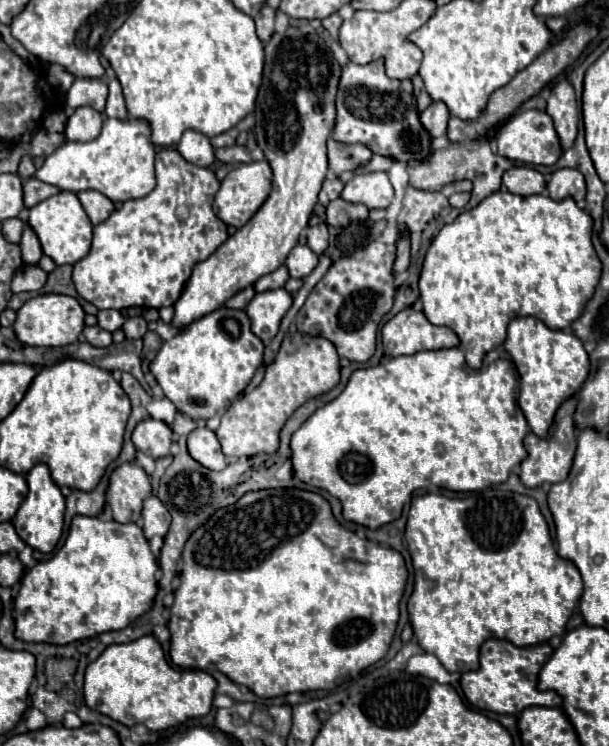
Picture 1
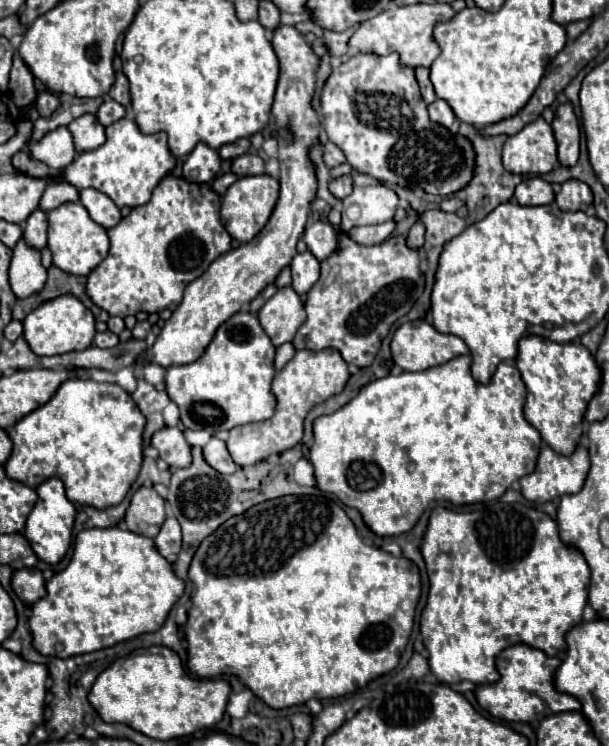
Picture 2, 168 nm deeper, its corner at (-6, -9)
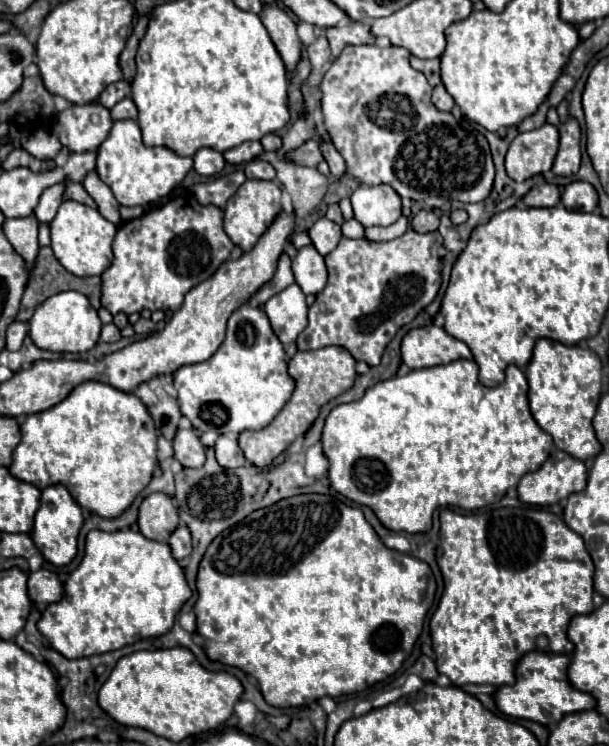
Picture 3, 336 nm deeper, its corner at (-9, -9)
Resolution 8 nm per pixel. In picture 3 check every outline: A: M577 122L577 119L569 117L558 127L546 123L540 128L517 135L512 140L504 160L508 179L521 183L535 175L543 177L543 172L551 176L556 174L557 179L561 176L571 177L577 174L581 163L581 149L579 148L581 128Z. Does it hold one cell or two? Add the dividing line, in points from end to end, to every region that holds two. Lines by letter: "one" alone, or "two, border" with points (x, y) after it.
A: two, border (558, 127), (559, 141), (549, 171), (550, 173)

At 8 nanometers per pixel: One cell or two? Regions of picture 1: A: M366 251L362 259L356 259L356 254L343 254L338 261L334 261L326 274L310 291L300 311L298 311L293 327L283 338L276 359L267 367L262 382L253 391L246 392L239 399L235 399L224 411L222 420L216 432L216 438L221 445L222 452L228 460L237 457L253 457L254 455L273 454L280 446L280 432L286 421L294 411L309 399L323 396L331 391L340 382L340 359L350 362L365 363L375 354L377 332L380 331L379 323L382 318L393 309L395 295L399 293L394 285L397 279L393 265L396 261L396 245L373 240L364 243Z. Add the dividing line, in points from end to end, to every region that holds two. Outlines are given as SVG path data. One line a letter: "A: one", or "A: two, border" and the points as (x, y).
A: two, border (294, 329), (309, 336), (323, 336), (333, 344), (336, 352), (341, 357)

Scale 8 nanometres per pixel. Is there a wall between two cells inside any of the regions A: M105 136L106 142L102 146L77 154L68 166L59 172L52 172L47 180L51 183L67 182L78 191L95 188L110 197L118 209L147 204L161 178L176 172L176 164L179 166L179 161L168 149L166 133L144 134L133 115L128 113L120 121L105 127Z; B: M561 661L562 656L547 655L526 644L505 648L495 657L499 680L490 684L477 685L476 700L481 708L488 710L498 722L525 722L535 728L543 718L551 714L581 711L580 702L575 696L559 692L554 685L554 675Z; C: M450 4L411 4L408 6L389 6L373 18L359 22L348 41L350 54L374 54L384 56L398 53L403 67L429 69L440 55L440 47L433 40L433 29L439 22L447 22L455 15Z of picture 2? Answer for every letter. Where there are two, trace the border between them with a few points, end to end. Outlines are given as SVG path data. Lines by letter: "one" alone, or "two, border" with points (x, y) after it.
A: one
B: one
C: one

